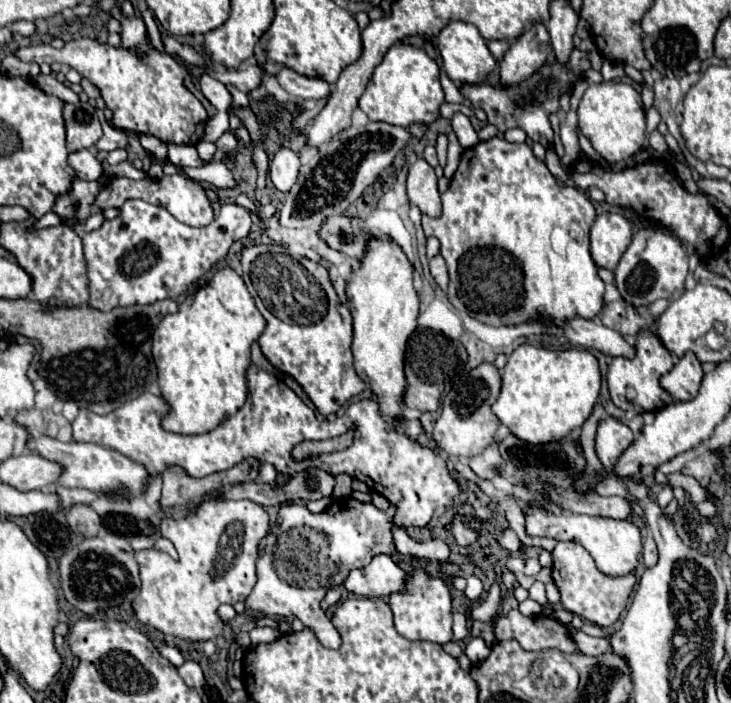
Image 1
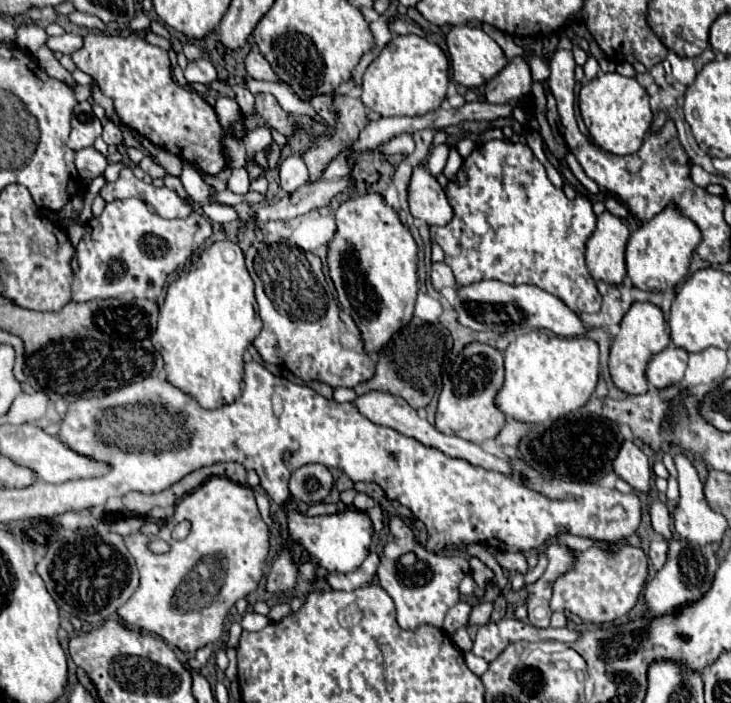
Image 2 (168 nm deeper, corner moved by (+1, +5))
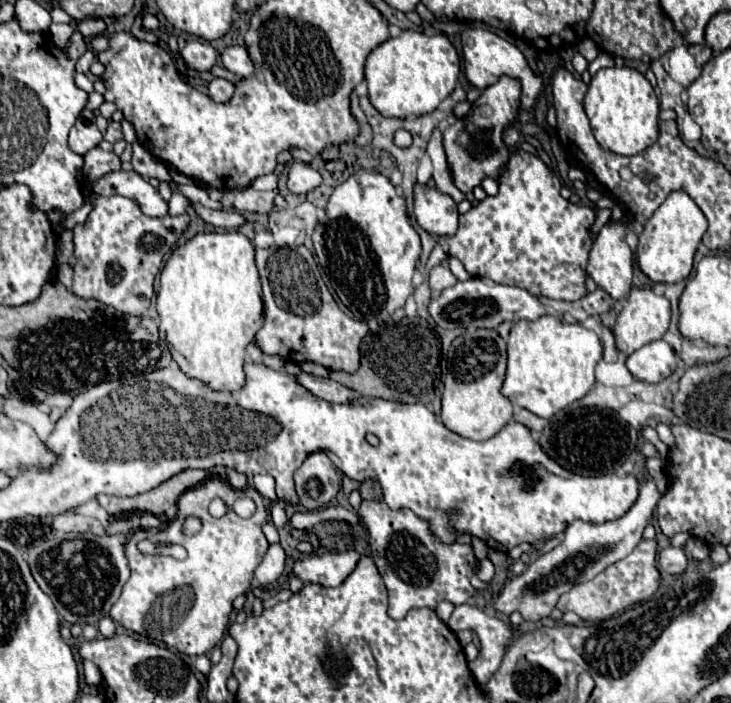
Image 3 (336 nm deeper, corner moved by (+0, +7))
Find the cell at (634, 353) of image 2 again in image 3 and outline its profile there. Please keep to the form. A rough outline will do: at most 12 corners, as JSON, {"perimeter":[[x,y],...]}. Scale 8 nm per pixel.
{"perimeter":[[632,289],[612,329],[628,357],[662,339],[670,303],[652,289]]}

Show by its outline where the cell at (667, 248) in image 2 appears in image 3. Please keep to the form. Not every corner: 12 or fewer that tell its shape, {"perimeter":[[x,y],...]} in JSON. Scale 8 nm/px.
{"perimeter":[[672,191],[640,233],[636,257],[654,283],[692,271],[708,221]]}

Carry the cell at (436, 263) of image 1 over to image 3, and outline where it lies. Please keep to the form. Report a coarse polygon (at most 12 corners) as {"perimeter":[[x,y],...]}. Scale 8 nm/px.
{"perimeter":[[442,263],[430,271],[430,289],[440,293],[458,279]]}

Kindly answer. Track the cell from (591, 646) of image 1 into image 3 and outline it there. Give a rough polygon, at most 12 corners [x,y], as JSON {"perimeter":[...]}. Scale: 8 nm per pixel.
{"perimeter":[[472,603],[456,605],[452,631],[472,629],[480,657],[470,671],[480,685],[498,671],[514,629]]}

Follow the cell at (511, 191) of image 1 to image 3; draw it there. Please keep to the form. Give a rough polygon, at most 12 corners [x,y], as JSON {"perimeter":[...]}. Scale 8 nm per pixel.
{"perimeter":[[514,151],[442,237],[472,277],[588,295],[596,207]]}

